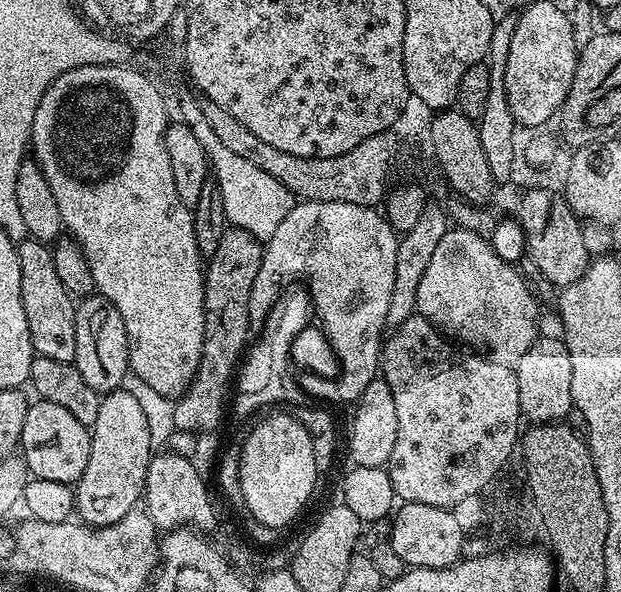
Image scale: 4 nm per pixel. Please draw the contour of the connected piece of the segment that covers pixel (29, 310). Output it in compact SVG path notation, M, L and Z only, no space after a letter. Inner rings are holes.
M25 239L16 246L18 255L18 271L22 271L22 311L26 311L26 327L30 327L32 348L37 354L46 359L56 359L58 363L67 365L75 362L74 331L76 330L77 302L71 293L62 287L62 279L58 279L58 270L54 268L52 250L45 242Z

